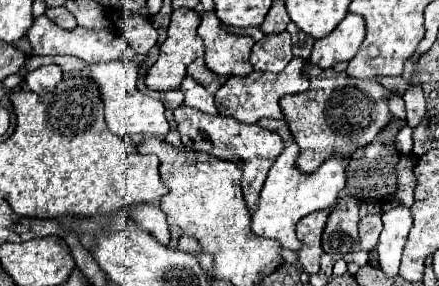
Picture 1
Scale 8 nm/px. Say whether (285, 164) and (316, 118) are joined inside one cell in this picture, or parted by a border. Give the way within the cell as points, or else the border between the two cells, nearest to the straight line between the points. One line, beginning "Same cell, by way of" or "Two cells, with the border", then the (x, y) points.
Two cells, with the border (294, 141), (299, 149), (295, 166), (305, 174), (313, 174), (313, 172), (316, 172), (321, 167), (323, 162), (326, 162), (333, 156), (338, 157)

